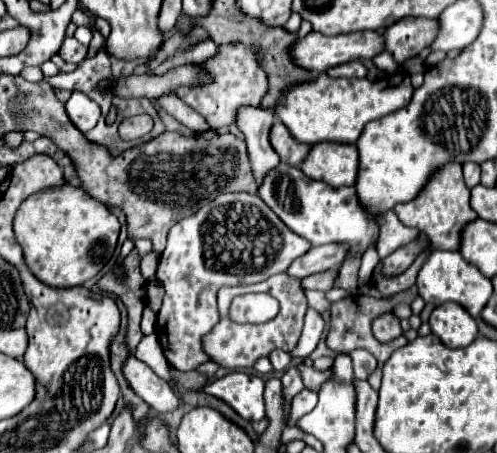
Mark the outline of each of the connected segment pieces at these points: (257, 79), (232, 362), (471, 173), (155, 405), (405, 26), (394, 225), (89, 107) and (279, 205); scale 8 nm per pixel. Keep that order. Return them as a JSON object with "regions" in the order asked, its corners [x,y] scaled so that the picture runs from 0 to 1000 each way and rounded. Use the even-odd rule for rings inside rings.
{"regions":[[[[447,99],[439,104],[439,121],[410,139],[419,157],[427,157],[431,179],[410,192],[362,192],[354,196],[354,210],[374,223],[386,241],[394,241],[427,285],[439,285],[447,276],[463,276],[475,263],[475,245],[487,232],[523,232],[531,205],[539,201],[539,170],[523,152],[515,117],[499,108],[495,99]]],[[[559,603],[547,607],[543,616],[515,625],[515,629],[495,629],[495,634],[447,634],[439,642],[439,687],[443,687],[443,709],[439,717],[427,726],[423,740],[410,744],[410,775],[423,784],[427,797],[435,797],[443,810],[451,815],[503,815],[515,792],[523,788],[539,788],[539,779],[547,770],[567,770],[567,775],[588,775],[588,766],[596,766],[604,735],[608,735],[608,713],[612,713],[612,695],[616,695],[620,669],[608,642],[608,625],[604,616],[584,611],[579,603]],[[507,642],[531,642],[547,656],[555,656],[563,664],[563,691],[527,717],[483,717],[463,709],[459,700],[459,682],[463,669],[475,651],[491,651],[491,647],[507,647]]],[[[934,360],[934,400],[942,413],[954,413],[966,404],[966,364],[958,360]]],[[[262,784],[245,801],[245,819],[249,819],[258,850],[270,859],[270,868],[286,885],[294,885],[310,907],[338,912],[338,907],[358,903],[362,885],[350,872],[346,854],[330,837],[322,837],[294,801],[286,801]]],[[[805,42],[777,68],[777,113],[793,121],[801,139],[841,121],[865,104],[881,77],[881,42]]],[[[793,466],[773,470],[773,492],[765,492],[765,528],[757,532],[757,554],[761,554],[765,572],[773,572],[777,563],[785,563],[801,545],[825,536],[829,528],[837,528],[841,514],[845,510],[809,497]]],[[[145,205],[141,210],[141,219],[133,227],[133,245],[137,245],[137,258],[145,263],[145,272],[165,294],[181,289],[201,258],[201,236],[165,205]]],[[[563,360],[563,369],[539,377],[531,404],[519,413],[523,439],[604,523],[628,541],[652,536],[700,536],[704,563],[728,563],[761,514],[761,488],[740,483],[716,439],[712,413],[664,413],[648,400],[632,400],[608,382],[604,369]]]]}

